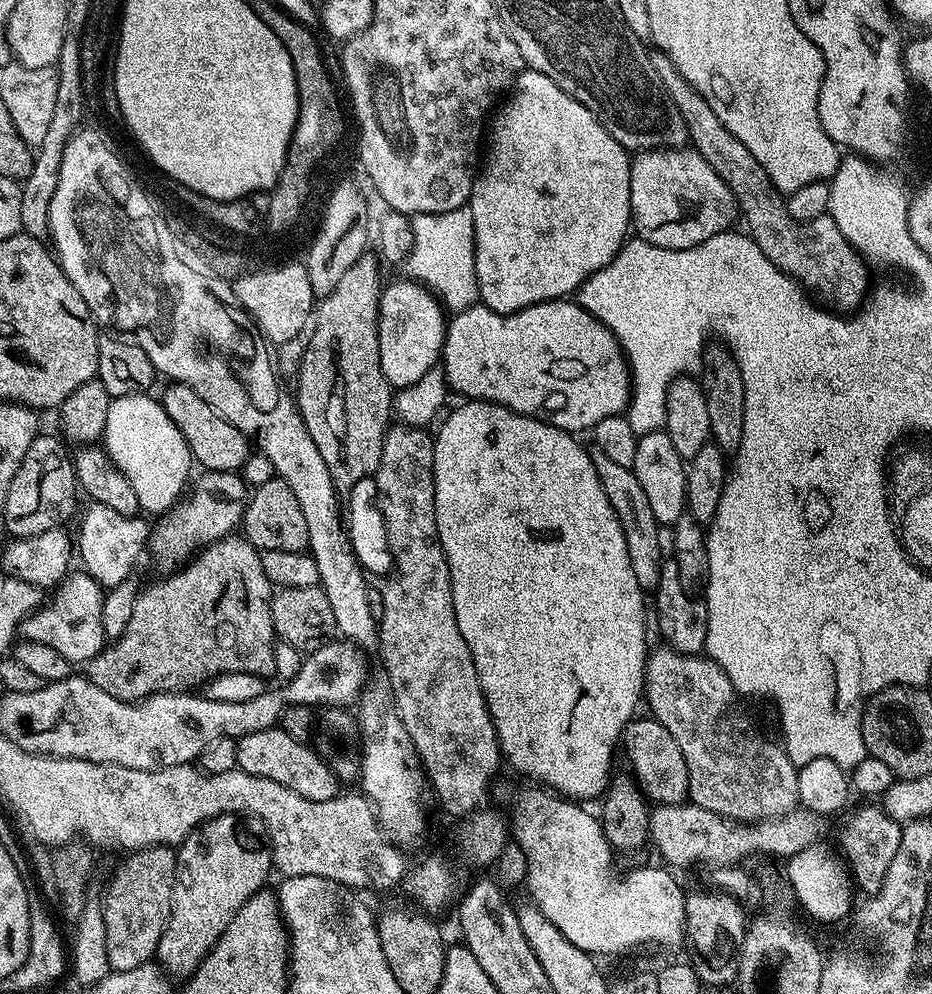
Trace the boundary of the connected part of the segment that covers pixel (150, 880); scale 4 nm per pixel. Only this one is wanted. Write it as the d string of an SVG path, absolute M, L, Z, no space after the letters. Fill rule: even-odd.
M155 844L152 848L138 848L127 853L128 856L116 868L108 889L102 895L104 921L106 922L106 954L108 967L113 972L134 970L134 966L149 963L156 955L156 947L164 933L168 916L172 912L172 895L176 881L175 847L166 844Z

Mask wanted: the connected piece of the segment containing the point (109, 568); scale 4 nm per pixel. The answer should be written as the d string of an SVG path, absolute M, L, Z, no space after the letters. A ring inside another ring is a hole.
M89 501L80 522L80 534L76 536L78 558L82 560L83 569L94 577L101 587L113 588L129 579L133 573L138 556L145 551L151 525L140 516L123 516L117 514L110 506Z

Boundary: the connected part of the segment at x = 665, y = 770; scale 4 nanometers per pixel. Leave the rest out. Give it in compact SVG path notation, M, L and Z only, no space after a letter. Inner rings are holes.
M655 718L640 719L631 720L622 737L622 756L624 752L632 767L632 779L653 805L685 803L688 800L686 758L682 758L682 750L678 742L674 742L674 734L670 734L670 730L666 730L666 726L662 726Z

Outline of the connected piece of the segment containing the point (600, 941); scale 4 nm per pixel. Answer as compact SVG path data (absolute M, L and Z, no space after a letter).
M528 786L532 788L520 788L512 796L512 816L510 815L510 836L511 839L522 850L522 854L526 854L526 862L528 863L528 874L526 877L526 885L528 884L528 892L531 903L538 906L538 910L542 910L542 914L546 914L546 918L550 918L550 922L554 922L554 926L558 926L558 930L562 930L562 934L570 942L574 942L574 946L578 946L578 950L591 954L593 957L600 956L620 956L623 952L628 952L631 948L640 948L643 944L657 944L660 948L676 948L679 944L683 945L686 940L684 930L684 902L686 899L685 889L680 889L680 884L671 876L673 873L667 867L660 868L636 868L633 872L628 872L625 876L619 876L612 869L612 856L614 850L608 845L608 839L604 833L604 825L600 823L595 815L592 816L587 812L583 803L577 802L571 798L565 798L559 794L553 794L551 791L545 790L540 786Z

